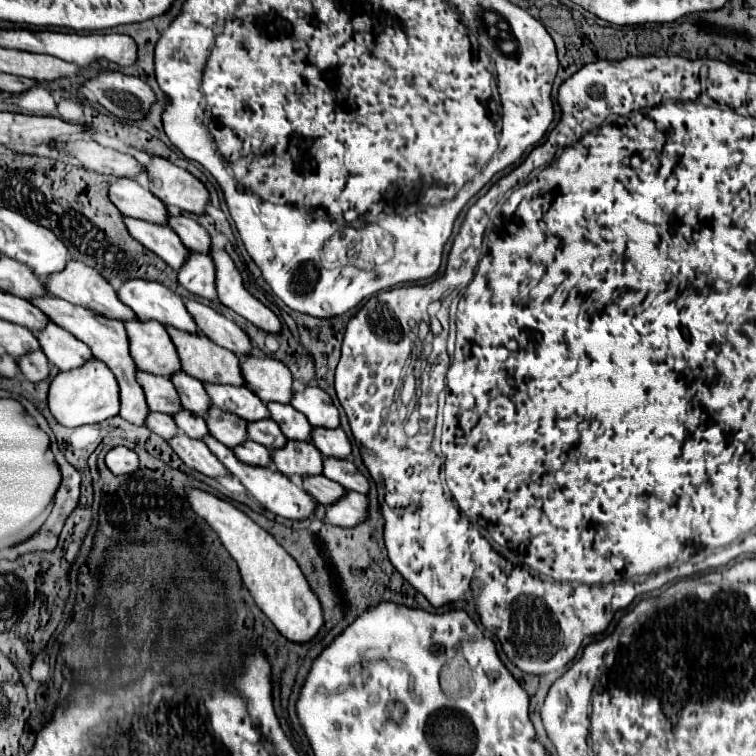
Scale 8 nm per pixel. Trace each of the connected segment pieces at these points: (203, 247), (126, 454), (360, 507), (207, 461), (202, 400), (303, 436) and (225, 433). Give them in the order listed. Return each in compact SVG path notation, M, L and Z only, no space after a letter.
M171 211L167 213L167 225L171 229L175 229L175 233L179 235L179 239L183 241L183 245L187 245L187 249L191 251L199 251L199 253L209 253L209 245L211 245L211 237L207 235L207 231L193 219Z
M113 447L111 451L107 451L105 463L107 463L107 467L109 467L115 475L133 473L133 471L139 467L137 453L131 451L131 449L127 449L127 447Z
M347 491L339 501L327 507L325 517L331 525L357 525L367 517L367 497Z
M177 433L167 443L171 445L171 449L175 449L175 453L183 459L185 465L197 469L199 473L203 473L207 477L229 475L227 469L219 463L219 459L207 449L207 445L203 441L195 441L195 439L187 437L185 433Z
M185 371L175 373L175 377L169 377L171 383L175 385L181 405L197 415L203 415L211 407L211 399L207 397L203 383L195 381L195 377L187 377Z
M267 403L267 409L271 413L271 419L279 423L283 429L283 435L287 439L299 439L299 441L309 441L311 439L311 425L307 425L307 417L293 409L291 405L283 403Z
M211 407L207 411L205 421L207 421L209 433L227 447L235 447L247 439L247 431L245 431L247 421L243 421L241 417L235 417L233 413Z

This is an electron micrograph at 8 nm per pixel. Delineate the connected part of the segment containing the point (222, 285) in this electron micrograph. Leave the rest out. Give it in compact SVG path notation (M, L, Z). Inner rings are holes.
M211 245L209 257L213 257L215 271L217 271L217 281L215 283L217 283L219 301L225 307L239 313L241 317L245 317L247 321L251 321L253 325L257 325L257 327L261 327L269 333L277 333L281 329L279 319L275 317L275 313L271 309L267 309L261 301L257 301L243 287L241 275L235 269L235 263L231 261L231 257L217 245Z

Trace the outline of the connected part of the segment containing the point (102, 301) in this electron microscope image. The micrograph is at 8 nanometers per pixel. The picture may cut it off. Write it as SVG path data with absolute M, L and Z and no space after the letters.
M69 261L65 265L63 271L59 273L51 273L51 277L47 277L43 281L43 285L47 285L47 291L59 299L67 299L71 301L73 305L81 305L85 309L91 309L95 313L101 313L105 317L111 317L111 319L121 319L121 321L129 321L129 319L137 319L137 315L127 307L123 305L119 299L117 299L117 293L115 289L91 267L79 263L79 261Z

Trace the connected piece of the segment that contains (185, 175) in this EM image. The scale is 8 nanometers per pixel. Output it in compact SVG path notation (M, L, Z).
M151 155L151 161L145 165L149 191L163 199L167 207L179 211L203 213L209 203L209 193L205 185L195 179L189 171L173 165L171 161Z

